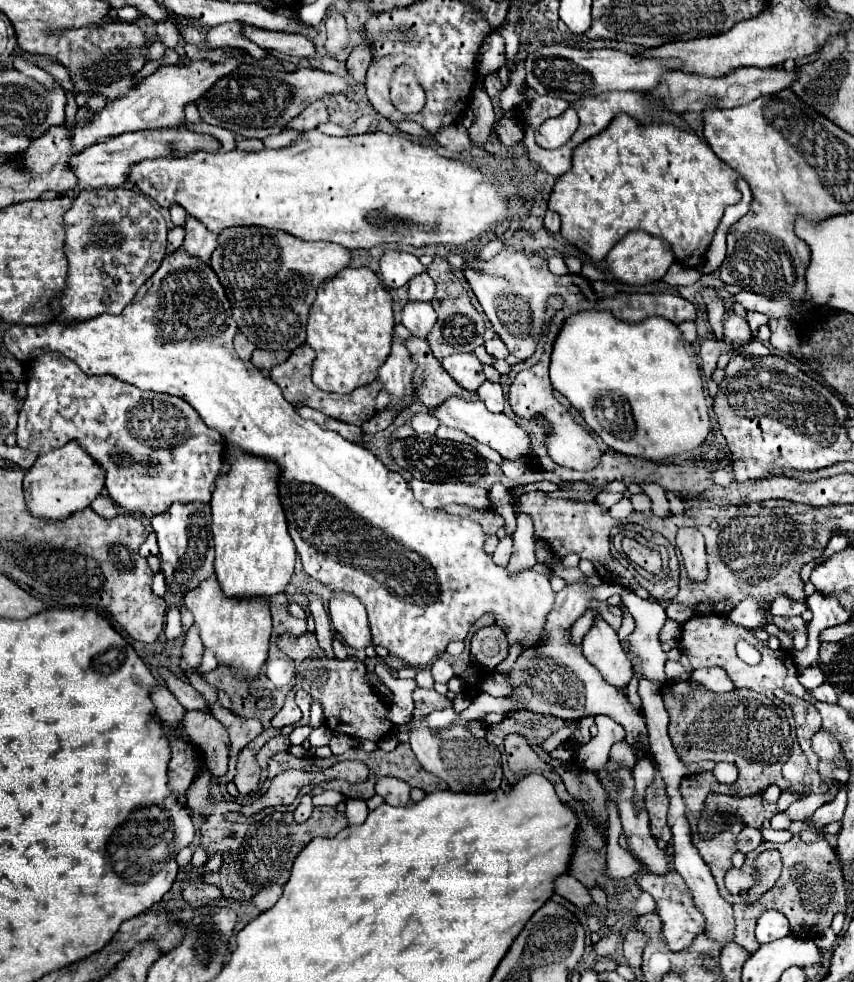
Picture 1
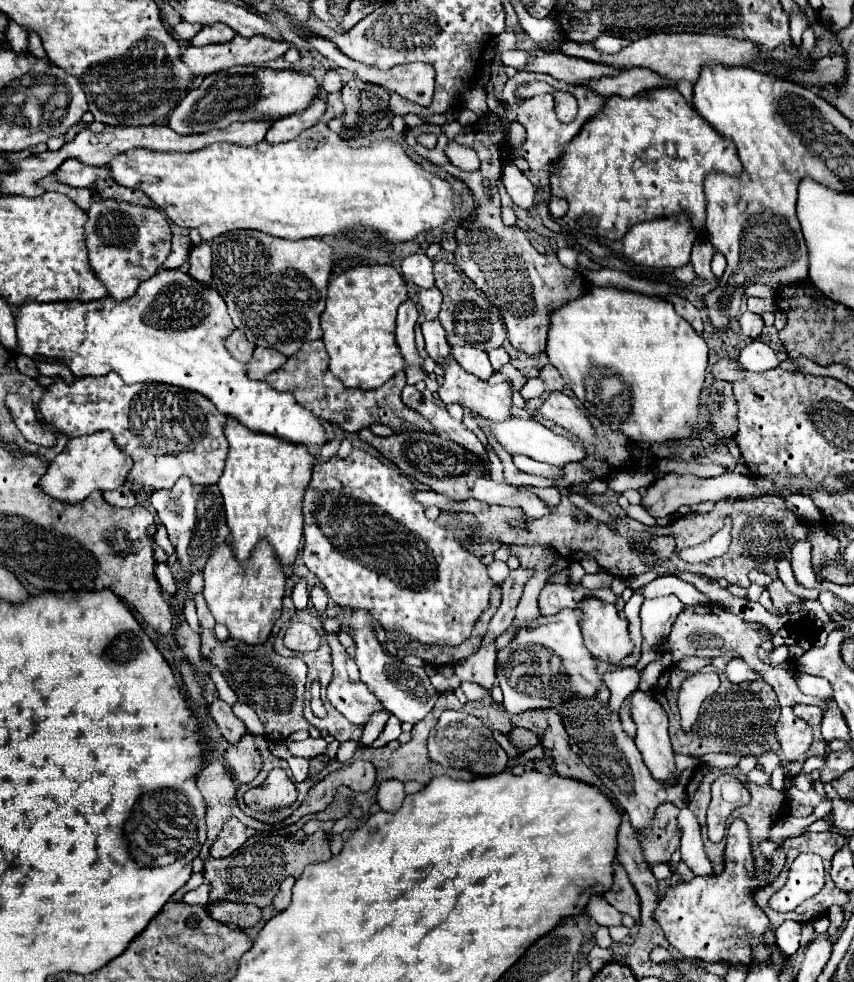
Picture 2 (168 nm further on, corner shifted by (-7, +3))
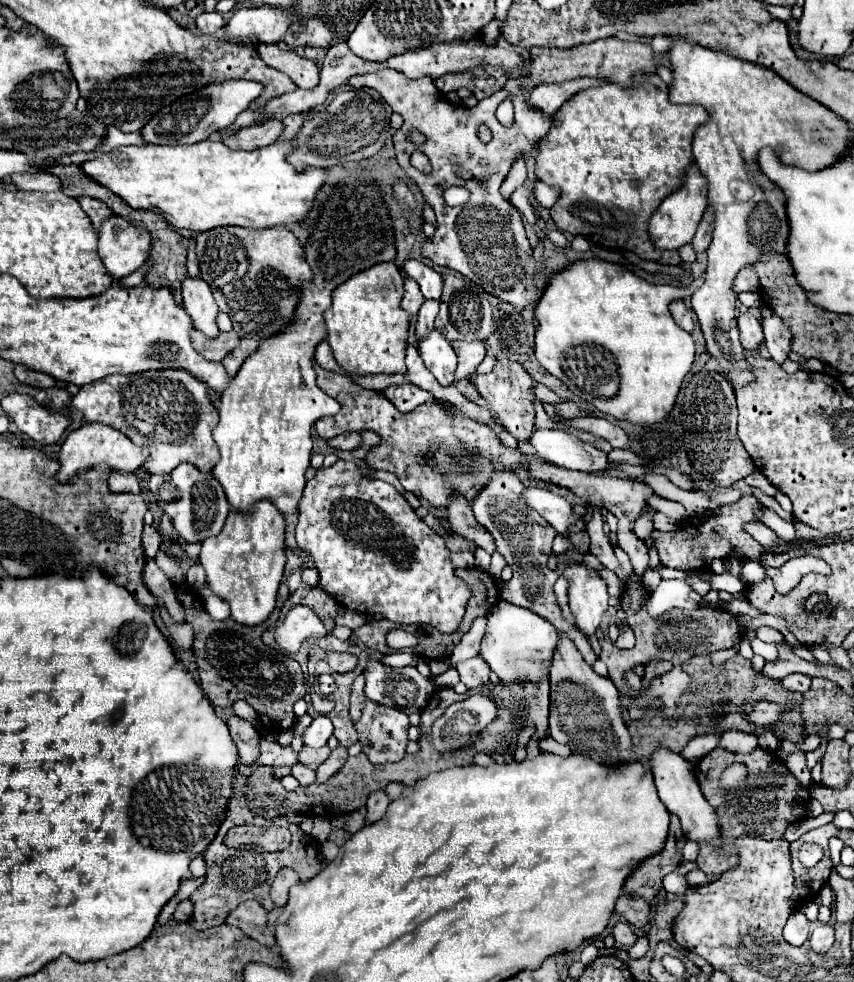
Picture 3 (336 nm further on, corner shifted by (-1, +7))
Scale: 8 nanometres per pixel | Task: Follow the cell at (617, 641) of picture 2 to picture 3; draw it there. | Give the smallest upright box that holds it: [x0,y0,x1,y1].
[563,564,607,638]

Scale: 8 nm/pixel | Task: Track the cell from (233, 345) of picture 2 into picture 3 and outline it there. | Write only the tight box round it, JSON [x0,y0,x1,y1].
[191,330,239,360]

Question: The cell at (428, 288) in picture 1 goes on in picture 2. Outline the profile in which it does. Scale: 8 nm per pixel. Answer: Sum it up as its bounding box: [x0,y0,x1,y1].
[419,288,441,320]

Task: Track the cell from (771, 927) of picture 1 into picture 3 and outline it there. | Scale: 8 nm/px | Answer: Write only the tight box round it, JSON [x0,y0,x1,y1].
[783,910,811,946]

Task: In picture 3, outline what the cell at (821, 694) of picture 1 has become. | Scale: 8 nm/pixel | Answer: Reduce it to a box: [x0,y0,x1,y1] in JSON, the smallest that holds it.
[781,674,811,694]

